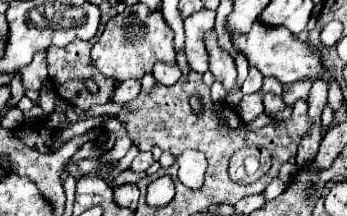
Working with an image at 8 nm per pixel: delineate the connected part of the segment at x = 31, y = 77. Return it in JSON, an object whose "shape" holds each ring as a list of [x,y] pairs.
{"shape":[[[36,52],[34,60],[22,70],[16,70],[16,74],[22,76],[22,86],[24,90],[40,90],[44,80],[48,78],[46,70],[46,52]]]}

